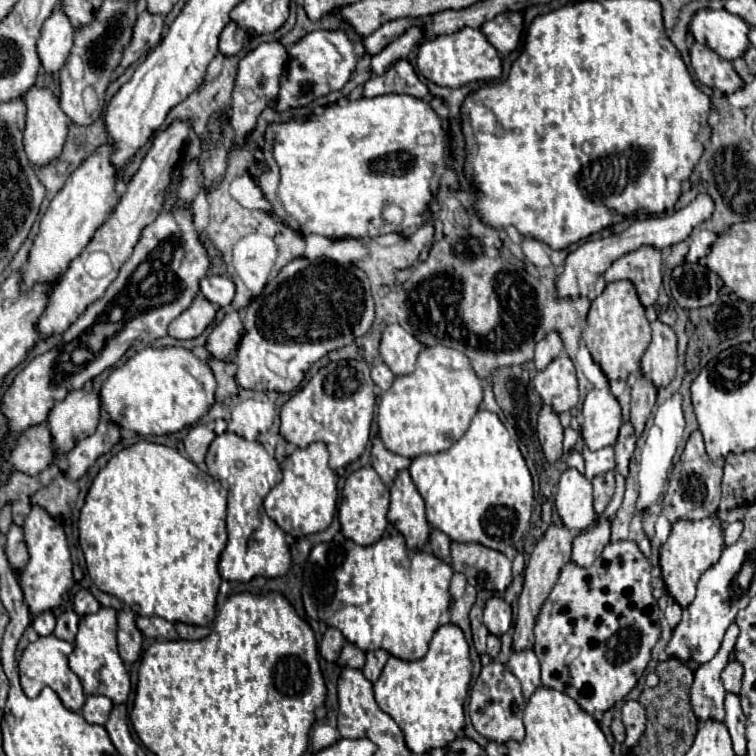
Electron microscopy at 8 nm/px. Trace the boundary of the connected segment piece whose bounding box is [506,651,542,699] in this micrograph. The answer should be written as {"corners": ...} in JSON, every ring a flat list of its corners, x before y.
{"corners":[[534,651,530,654,514,654,512,652,506,665,510,667,510,671,522,683,522,693,524,693,526,699,542,685,542,681,540,681,540,661,538,661]]}

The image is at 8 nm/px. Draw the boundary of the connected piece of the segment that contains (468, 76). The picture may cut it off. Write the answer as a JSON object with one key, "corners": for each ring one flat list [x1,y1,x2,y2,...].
{"corners":[[464,27,456,33,436,37,434,41,424,41,418,51,420,73,442,87,462,87,470,81,488,81,502,75,502,61,498,51,486,41,480,29]]}

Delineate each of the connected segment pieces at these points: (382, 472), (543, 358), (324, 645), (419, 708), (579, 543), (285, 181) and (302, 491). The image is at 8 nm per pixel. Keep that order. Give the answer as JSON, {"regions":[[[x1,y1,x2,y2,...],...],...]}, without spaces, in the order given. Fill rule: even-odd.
{"regions":[[[376,437,372,441,372,455,370,455,370,459,372,459,372,467,382,477,382,481,384,481,386,487,392,485,392,481,394,481,394,477,396,477,398,471,408,469,408,465,410,465,410,459,388,451,384,447,384,443,380,441,380,437]],[[550,331,538,345,536,345,536,353,534,353,534,363,536,369,542,371,552,359,556,359,560,353,564,351,564,343,558,331]],[[330,627,330,629,324,633,324,637,322,637,322,643,320,643,320,655,322,655,326,661,334,663,334,661,338,659,338,655,340,655,344,643,346,643,344,635,342,635,336,627]],[[448,623,434,633,434,639,430,641,430,649,422,659,404,661,398,657,390,657,386,667,382,669,380,679,374,683,374,695,378,707,384,713,388,713,404,731,408,749,412,753,422,755,434,747,446,747,450,741,454,741,458,731,464,727,464,699,468,695,470,677,472,677,472,661,470,661,470,651,464,633,462,629,458,629,458,625]],[[598,519,592,527,580,531,572,541,572,561,578,565,592,565,610,543,610,525,610,519]],[[380,95,374,99,360,99,354,103,348,103,346,107,340,105,330,105,324,107,324,111,320,115,312,115,304,121,294,121,290,119,288,123,282,125,274,125,276,133,274,133,274,141,272,141,272,153,264,155,264,165,266,171,262,171,256,177,256,183,260,187,260,191,264,193,264,197,270,201,272,205,272,213,288,227,292,227,294,231,302,233,302,235,324,235,324,237,338,237,338,239,346,239,346,237,378,237,382,235,382,205,394,203,398,207,404,209,404,221,402,225,406,227,418,227,424,223,424,215,428,211,428,203,432,201,438,191,438,181,444,173,444,167,448,163,448,157,444,155,444,129,442,129,442,121,438,119,438,115,420,99,414,99,410,95]],[[310,443,286,457,282,467,282,481,264,499,266,513,292,537,310,535,330,527,336,513,336,475,328,467,328,449,324,443]]]}

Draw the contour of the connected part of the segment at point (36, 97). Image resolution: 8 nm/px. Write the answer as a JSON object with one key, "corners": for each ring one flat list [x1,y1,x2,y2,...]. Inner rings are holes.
{"corners":[[30,87,24,95,24,103,26,103,26,129,24,129,24,149,26,155,30,157,32,165,42,167,50,161,54,161,64,147,66,141,66,133,68,133,68,123,70,119,66,117,66,113,60,109,60,103,56,99,56,95,48,89,48,87]]}

